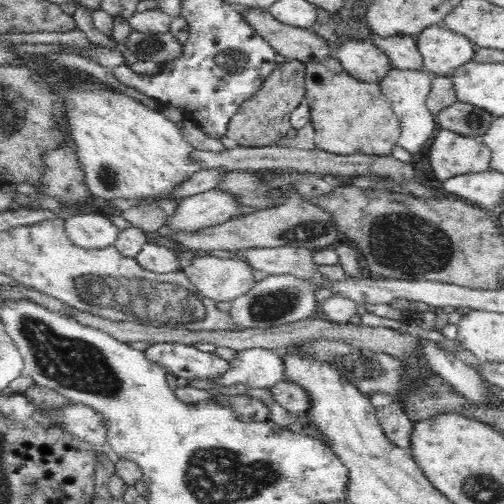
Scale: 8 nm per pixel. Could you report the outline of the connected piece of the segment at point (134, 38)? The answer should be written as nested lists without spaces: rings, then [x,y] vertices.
[[[132,29],[129,37],[125,40],[128,52],[136,55],[144,61],[156,61],[167,63],[176,60],[182,54],[182,43],[170,33],[141,33]]]

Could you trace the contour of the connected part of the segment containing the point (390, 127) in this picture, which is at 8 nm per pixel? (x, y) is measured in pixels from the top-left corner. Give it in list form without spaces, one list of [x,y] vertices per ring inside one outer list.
[[[330,50],[329,58],[320,63],[306,63],[305,102],[310,107],[311,123],[315,130],[318,149],[337,155],[367,154],[388,156],[397,145],[401,134],[398,117],[394,115],[390,102],[381,91],[379,83],[359,81],[346,72],[337,58],[337,52]]]

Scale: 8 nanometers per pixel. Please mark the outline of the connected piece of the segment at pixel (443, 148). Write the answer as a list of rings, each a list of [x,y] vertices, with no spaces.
[[[440,129],[429,150],[435,177],[442,183],[452,176],[490,170],[491,150],[479,138]]]

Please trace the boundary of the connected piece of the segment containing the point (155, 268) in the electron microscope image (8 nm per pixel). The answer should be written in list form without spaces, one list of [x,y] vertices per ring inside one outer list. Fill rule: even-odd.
[[[146,243],[136,260],[149,272],[166,274],[182,270],[182,262],[177,258],[176,251],[157,243]]]

